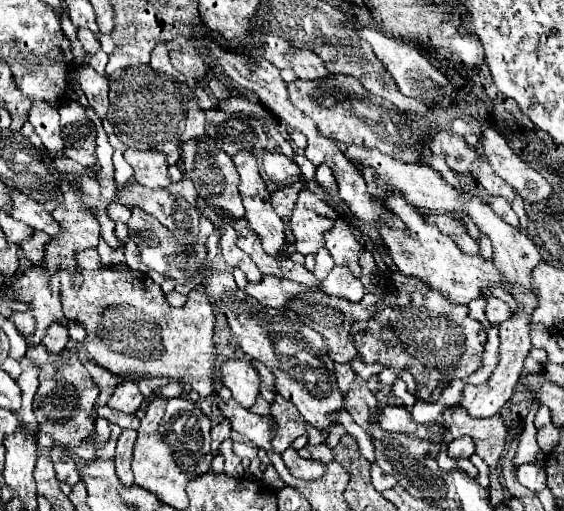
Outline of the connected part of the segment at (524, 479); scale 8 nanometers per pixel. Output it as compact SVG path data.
M524 464L518 468L518 482L522 482L522 486L526 486L530 492L538 494L540 490L546 488L546 474L544 474L544 466L542 464Z

